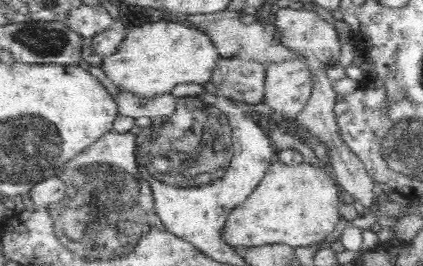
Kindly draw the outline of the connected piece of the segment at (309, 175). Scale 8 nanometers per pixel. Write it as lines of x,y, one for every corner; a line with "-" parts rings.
274,158
252,195
230,212
224,230
224,239
232,248
256,247
264,244
288,244
294,248
308,247
324,241
326,236
336,228
336,224
341,220
339,207
340,186
328,166
324,164
314,166
305,161
286,164

